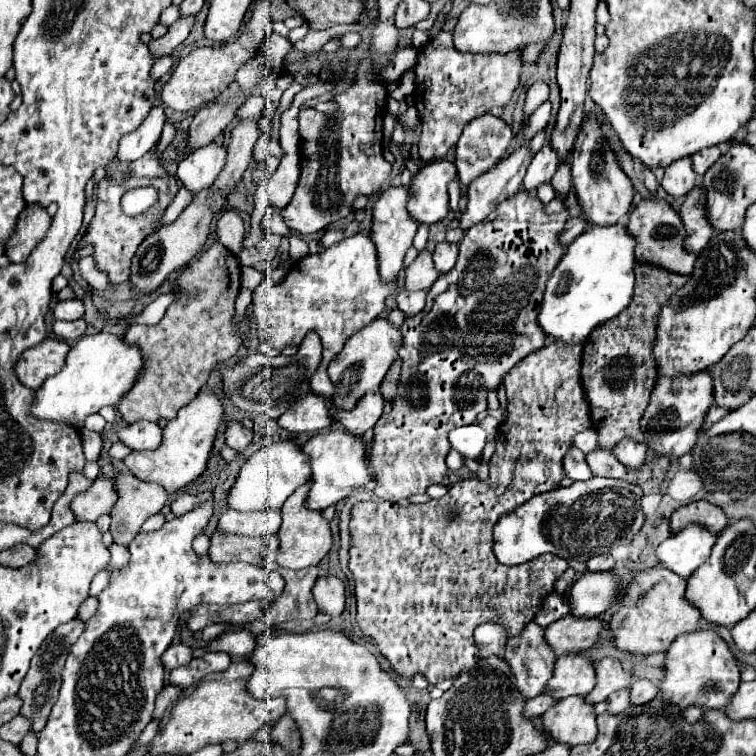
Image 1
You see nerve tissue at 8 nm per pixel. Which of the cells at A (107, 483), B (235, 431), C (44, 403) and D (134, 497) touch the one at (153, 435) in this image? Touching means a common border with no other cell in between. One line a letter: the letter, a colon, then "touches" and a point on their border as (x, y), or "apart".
A: apart
B: apart
C: apart
D: apart

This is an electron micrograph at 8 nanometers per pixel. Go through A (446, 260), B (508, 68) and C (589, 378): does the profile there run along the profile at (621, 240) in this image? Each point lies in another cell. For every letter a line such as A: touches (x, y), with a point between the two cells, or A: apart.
A: apart
B: apart
C: touches (620, 311)

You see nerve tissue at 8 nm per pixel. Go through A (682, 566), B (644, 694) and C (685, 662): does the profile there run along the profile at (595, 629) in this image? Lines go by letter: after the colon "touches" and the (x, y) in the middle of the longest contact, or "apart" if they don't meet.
A: apart
B: apart
C: apart

